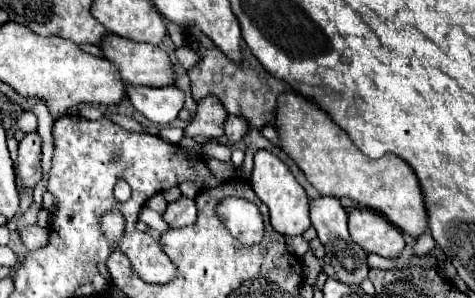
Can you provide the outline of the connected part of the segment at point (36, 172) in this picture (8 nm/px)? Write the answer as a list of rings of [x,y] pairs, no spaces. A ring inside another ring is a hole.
[[[26,133],[24,139],[20,141],[20,151],[18,151],[18,177],[24,181],[26,187],[36,187],[36,183],[42,177],[40,169],[40,135]]]

